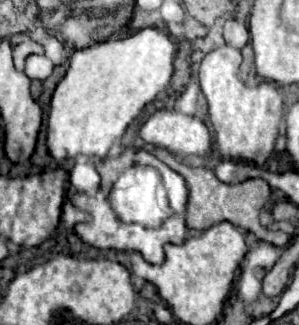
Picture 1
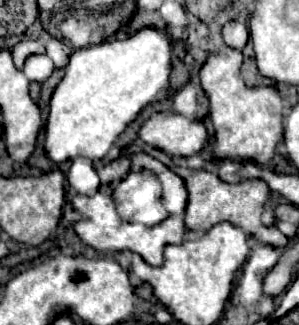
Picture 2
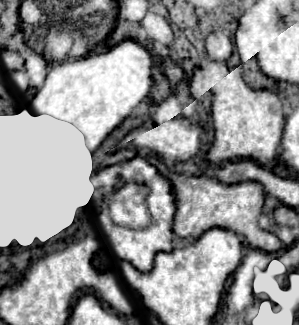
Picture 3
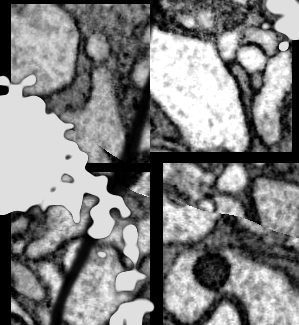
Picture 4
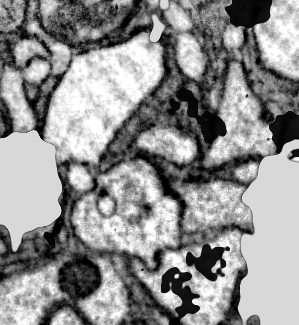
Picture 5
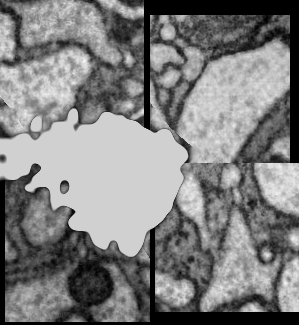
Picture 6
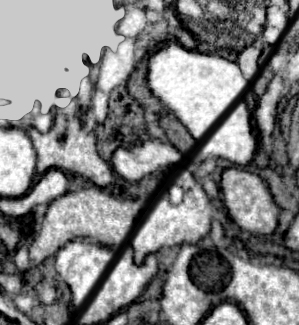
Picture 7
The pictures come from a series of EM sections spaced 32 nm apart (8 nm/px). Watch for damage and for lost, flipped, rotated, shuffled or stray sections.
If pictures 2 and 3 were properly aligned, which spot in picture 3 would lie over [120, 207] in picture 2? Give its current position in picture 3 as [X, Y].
[111, 212]

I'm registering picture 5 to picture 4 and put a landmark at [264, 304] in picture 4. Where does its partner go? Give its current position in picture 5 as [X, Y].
[25, 312]

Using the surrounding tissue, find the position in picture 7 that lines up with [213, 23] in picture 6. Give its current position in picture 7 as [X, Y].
[231, 27]

